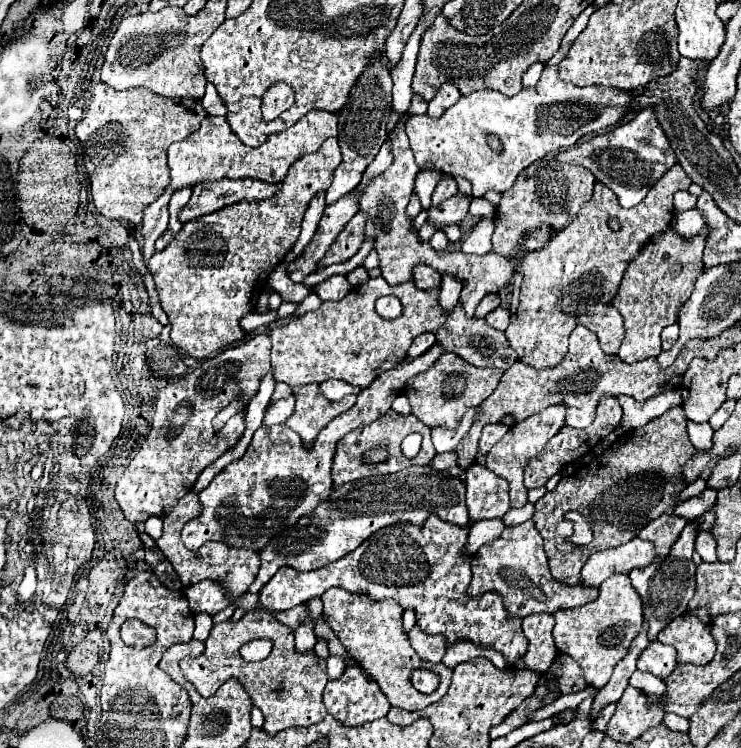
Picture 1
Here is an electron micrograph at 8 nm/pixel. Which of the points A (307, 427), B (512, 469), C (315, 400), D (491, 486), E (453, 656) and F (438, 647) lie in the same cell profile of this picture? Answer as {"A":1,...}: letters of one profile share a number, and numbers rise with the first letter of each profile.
{"A":1,"B":2,"C":1,"D":3,"E":4,"F":5}

